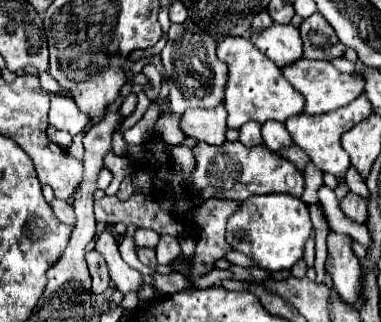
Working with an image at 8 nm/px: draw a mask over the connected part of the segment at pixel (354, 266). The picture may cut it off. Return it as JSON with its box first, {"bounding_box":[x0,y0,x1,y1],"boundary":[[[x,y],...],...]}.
{"bounding_box":[327,232,361,304],"boundary":[[[329,232],[327,236],[327,274],[333,280],[333,286],[339,298],[347,304],[355,304],[355,296],[359,296],[359,280],[361,268],[359,258],[351,250],[351,238],[345,234]]]}

